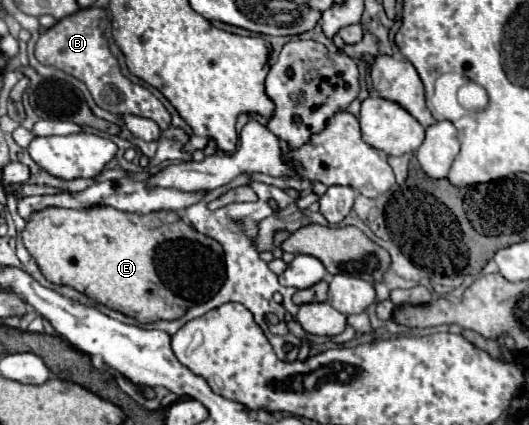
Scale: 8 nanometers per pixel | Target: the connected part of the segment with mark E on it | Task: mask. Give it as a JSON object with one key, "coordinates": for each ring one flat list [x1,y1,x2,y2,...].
{"coordinates":[[104,205,80,211,50,207,32,215,22,231,22,239,24,247,36,259,42,275,50,283,68,285,114,311,138,319,140,323,180,319,192,305,210,301,226,281,222,245,212,237,198,233,176,211,140,215]]}

